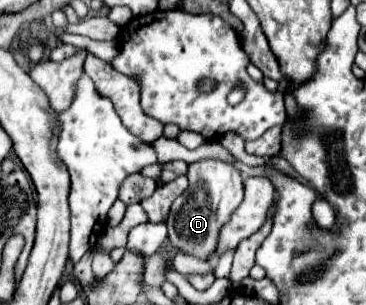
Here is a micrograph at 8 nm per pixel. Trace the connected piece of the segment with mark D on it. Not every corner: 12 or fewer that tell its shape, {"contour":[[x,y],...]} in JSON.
{"contour":[[221,160],[189,164],[167,240],[209,260],[243,200],[243,180]]}

